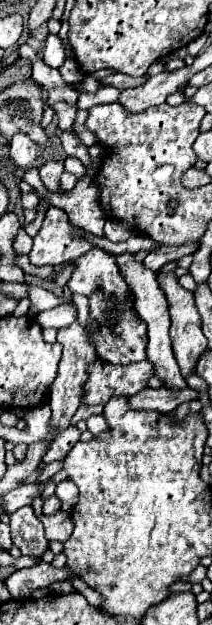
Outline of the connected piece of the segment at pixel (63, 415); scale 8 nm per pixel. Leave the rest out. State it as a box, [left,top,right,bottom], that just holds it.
[50,322,96,428]

